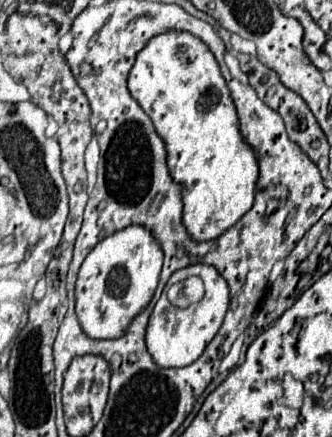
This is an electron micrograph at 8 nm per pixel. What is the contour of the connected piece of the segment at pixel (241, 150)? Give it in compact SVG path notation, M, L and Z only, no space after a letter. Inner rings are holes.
M166 30L164 34L150 38L144 50L136 54L136 62L128 76L128 90L140 108L150 114L158 136L166 144L170 176L176 184L182 184L182 224L186 232L198 242L218 238L252 208L258 178L258 158L252 146L248 146L246 138L240 134L236 106L214 54L194 34Z

